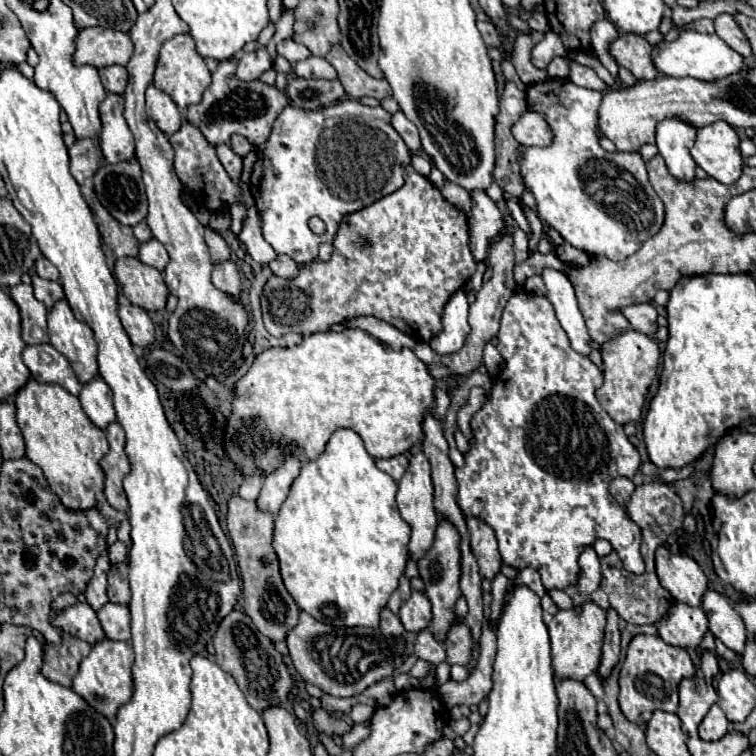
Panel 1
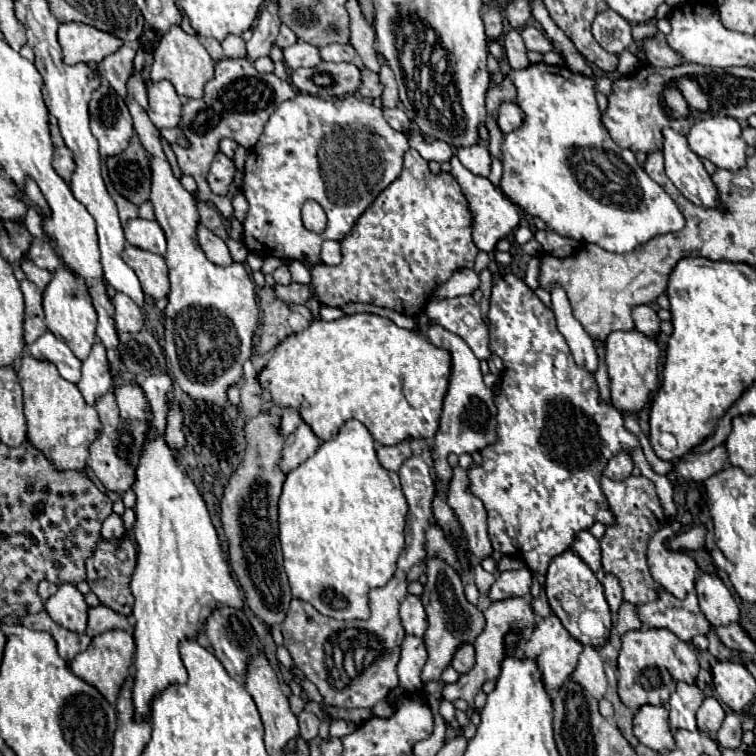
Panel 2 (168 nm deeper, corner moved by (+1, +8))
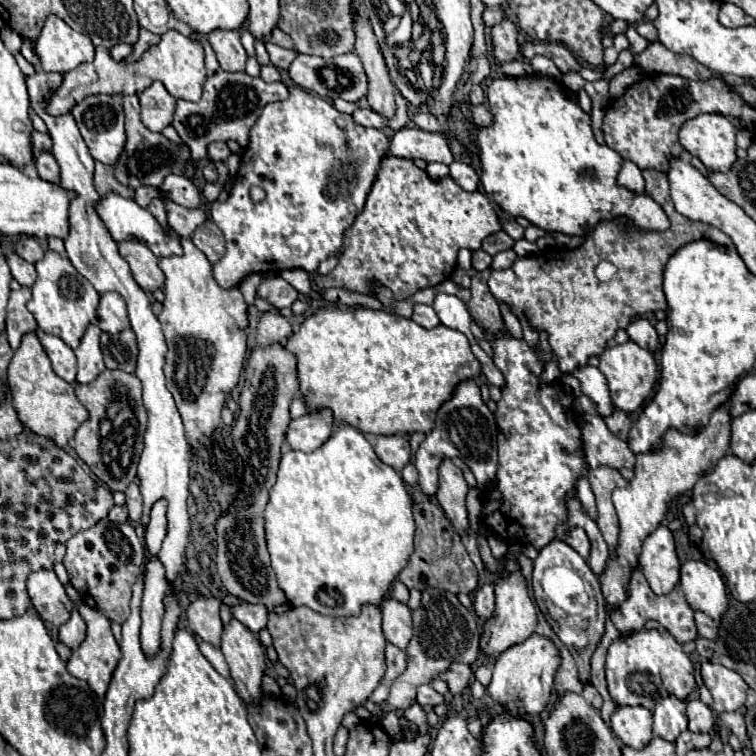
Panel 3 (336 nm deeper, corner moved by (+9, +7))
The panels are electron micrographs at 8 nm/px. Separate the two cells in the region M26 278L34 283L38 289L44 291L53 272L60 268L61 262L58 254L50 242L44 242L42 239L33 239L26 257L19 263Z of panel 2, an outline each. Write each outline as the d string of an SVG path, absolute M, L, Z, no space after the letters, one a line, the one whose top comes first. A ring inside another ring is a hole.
M33 239L26 256L38 268L49 270L52 273L63 265L51 243L44 242L42 239Z
M27 256L21 260L19 265L24 274L26 274L26 278L34 283L38 289L44 291L46 286L48 286L48 283L50 283L53 273L49 270L38 268L38 266L36 266L30 258L27 258Z

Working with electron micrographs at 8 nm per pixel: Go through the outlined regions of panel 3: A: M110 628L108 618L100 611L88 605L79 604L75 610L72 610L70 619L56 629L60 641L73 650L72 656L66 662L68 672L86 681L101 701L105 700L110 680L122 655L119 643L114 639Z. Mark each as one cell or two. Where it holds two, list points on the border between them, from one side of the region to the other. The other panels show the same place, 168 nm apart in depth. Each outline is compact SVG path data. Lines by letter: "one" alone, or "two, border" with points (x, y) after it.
A: two, border (76, 609), (85, 622), (86, 630), (85, 636), (73, 650)

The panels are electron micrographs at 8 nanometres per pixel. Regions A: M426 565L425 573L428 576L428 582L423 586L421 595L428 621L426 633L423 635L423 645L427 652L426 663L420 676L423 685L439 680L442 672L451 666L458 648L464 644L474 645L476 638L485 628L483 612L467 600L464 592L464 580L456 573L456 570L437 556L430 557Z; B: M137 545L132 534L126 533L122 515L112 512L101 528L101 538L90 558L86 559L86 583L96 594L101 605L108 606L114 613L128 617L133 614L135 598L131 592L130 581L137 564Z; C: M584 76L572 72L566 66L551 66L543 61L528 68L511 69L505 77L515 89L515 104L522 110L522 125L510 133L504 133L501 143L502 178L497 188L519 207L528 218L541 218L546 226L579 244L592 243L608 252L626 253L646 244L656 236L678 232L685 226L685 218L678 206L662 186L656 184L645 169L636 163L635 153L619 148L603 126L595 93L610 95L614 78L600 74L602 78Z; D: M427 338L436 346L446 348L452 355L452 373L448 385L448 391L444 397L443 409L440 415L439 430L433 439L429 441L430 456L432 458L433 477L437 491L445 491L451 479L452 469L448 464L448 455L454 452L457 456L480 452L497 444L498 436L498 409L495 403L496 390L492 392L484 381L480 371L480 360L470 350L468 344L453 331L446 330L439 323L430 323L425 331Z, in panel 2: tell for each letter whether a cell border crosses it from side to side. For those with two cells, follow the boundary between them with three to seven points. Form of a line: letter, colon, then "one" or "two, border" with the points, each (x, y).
A: one
B: two, border (125, 534), (120, 537), (101, 537)
C: one
D: one

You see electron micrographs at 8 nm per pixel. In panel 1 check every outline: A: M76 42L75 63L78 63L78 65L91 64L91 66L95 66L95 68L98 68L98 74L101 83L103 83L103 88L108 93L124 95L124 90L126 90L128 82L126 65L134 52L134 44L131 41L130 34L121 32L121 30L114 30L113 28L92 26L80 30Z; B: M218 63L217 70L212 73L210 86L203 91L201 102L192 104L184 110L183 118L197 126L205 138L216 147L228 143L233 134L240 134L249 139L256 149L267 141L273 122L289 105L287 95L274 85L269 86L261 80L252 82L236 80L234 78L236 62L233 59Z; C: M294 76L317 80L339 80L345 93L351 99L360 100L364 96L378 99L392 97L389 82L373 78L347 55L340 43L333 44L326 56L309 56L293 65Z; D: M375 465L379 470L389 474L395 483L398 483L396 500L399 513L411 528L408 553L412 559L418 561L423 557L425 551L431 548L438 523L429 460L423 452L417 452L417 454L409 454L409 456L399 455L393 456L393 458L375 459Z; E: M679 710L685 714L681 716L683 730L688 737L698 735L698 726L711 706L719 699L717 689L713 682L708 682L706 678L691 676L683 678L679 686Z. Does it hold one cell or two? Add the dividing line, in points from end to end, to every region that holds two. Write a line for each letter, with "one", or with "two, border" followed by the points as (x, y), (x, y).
A: two, border (125, 66), (113, 64), (104, 65), (98, 69)
B: one
C: two, border (324, 57), (336, 71), (338, 79)
D: two, border (409, 456), (407, 459), (408, 464), (398, 483)
E: one

